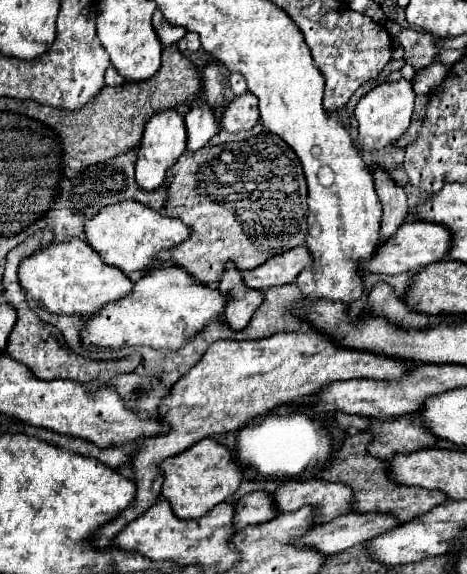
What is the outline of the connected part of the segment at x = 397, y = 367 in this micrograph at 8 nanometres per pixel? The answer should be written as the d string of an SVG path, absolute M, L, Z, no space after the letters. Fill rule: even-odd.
M317 330L279 332L263 340L219 340L211 344L201 362L195 364L185 376L181 376L171 386L171 396L167 396L167 400L159 404L159 420L163 420L169 430L159 436L143 438L143 444L139 444L139 450L131 462L137 496L129 508L125 508L115 520L111 520L111 524L105 524L103 528L99 528L99 532L95 532L95 546L107 546L123 526L139 518L139 514L147 512L157 502L163 482L159 466L165 458L187 450L203 438L239 430L249 420L273 410L277 404L303 400L331 382L351 378L397 380L411 366L411 362L341 348Z

